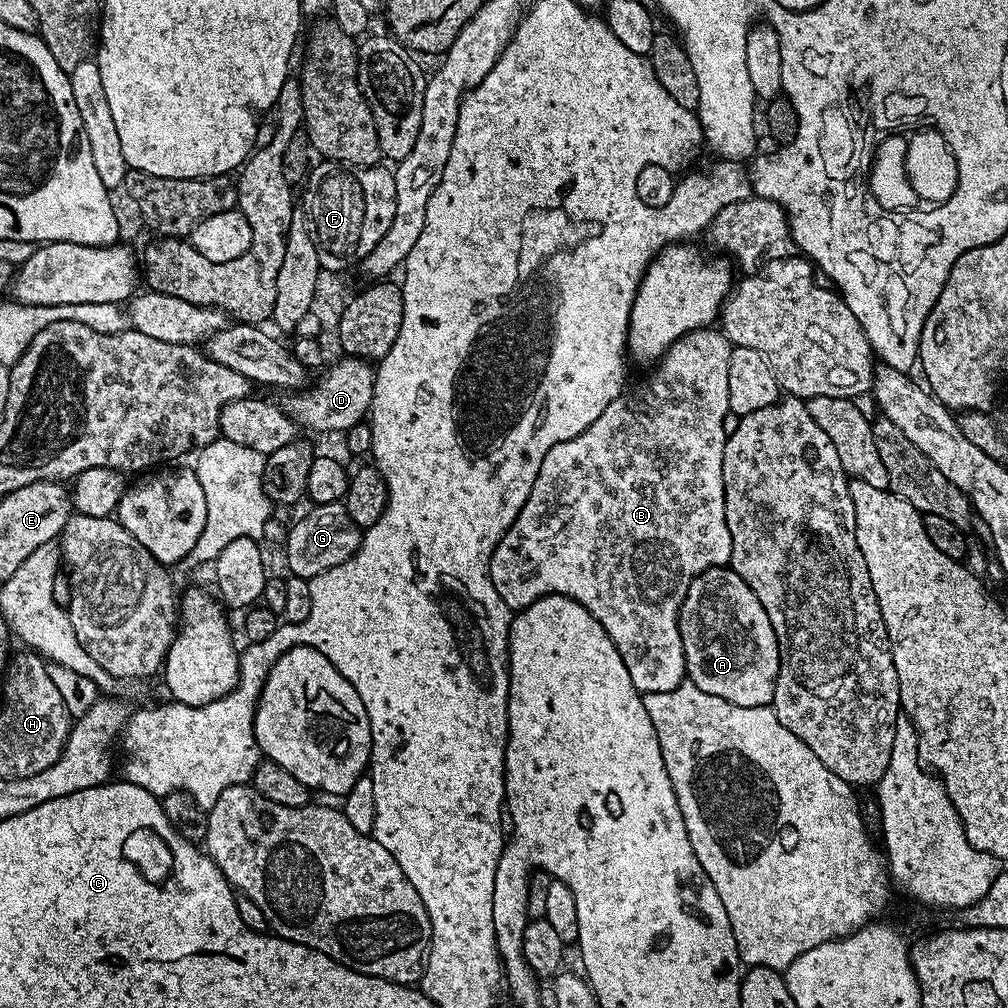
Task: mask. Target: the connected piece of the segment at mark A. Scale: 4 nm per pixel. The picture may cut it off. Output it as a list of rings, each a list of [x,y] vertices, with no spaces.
[[[731,566],[711,568],[690,582],[690,590],[686,590],[686,598],[680,607],[680,633],[686,658],[684,670],[687,679],[696,684],[698,690],[706,690],[706,694],[734,702],[734,706],[767,708],[771,705],[780,669],[776,631],[754,590],[746,586],[746,582]]]

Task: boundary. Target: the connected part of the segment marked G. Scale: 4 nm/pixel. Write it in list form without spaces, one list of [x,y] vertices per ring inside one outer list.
[[[340,502],[315,505],[302,522],[291,525],[288,530],[289,569],[287,571],[307,581],[313,576],[346,562],[360,549],[361,529],[357,528],[347,508]]]

